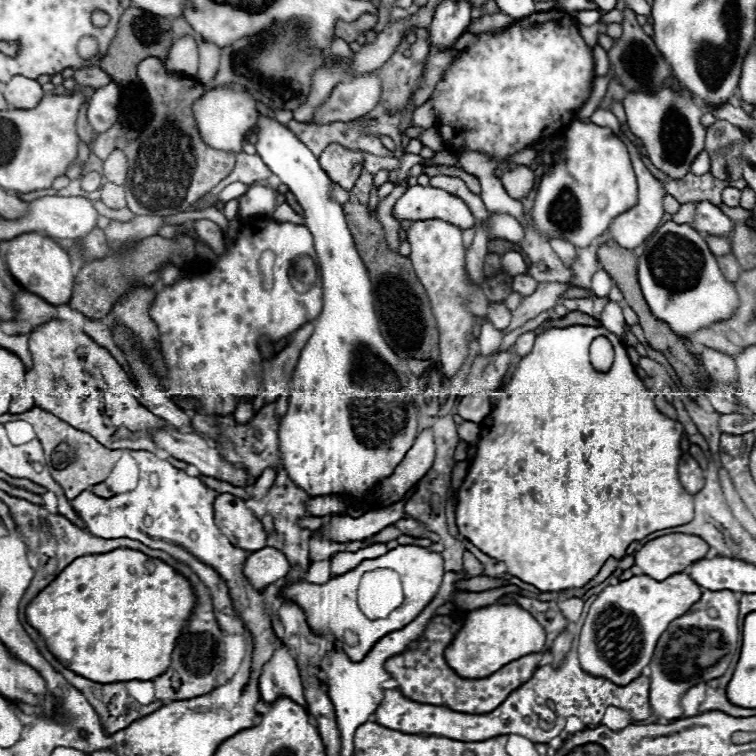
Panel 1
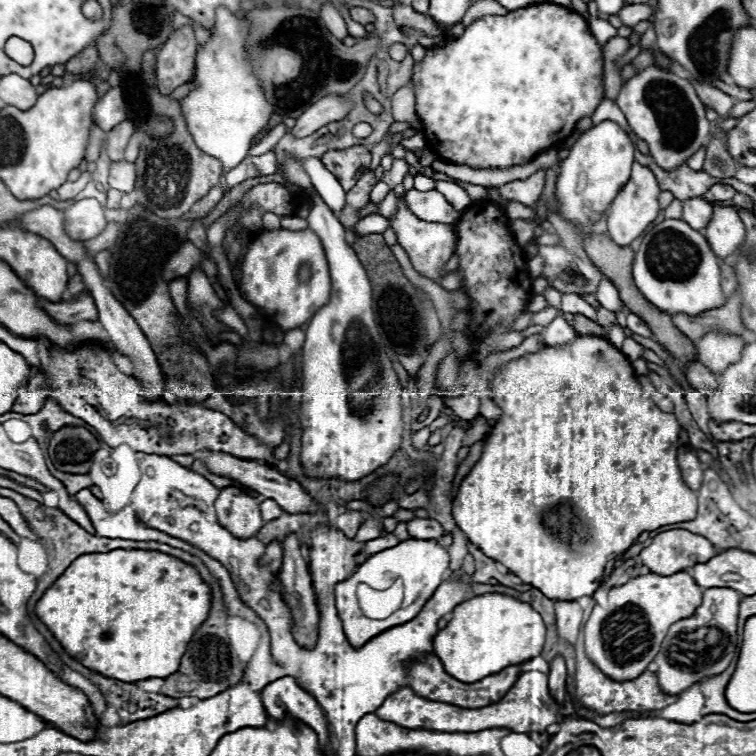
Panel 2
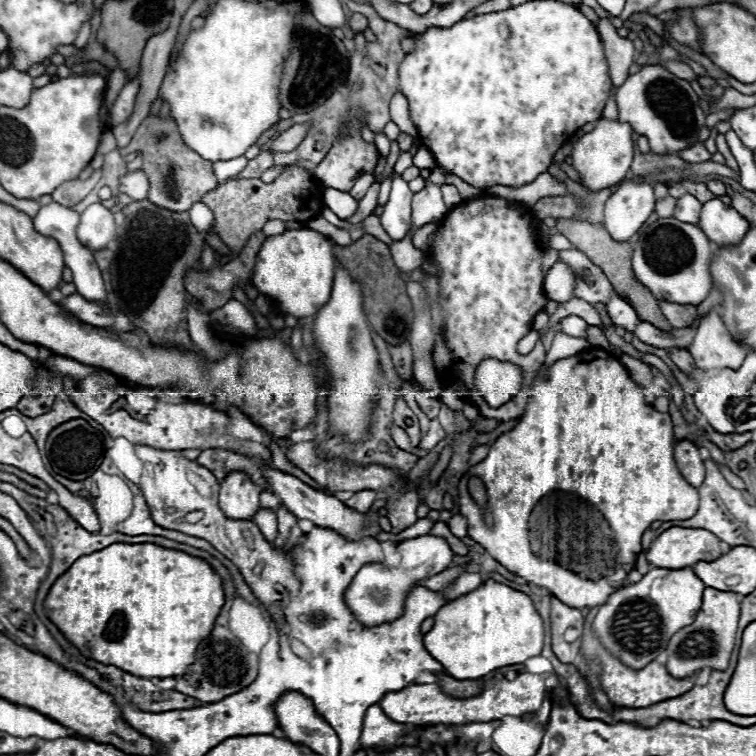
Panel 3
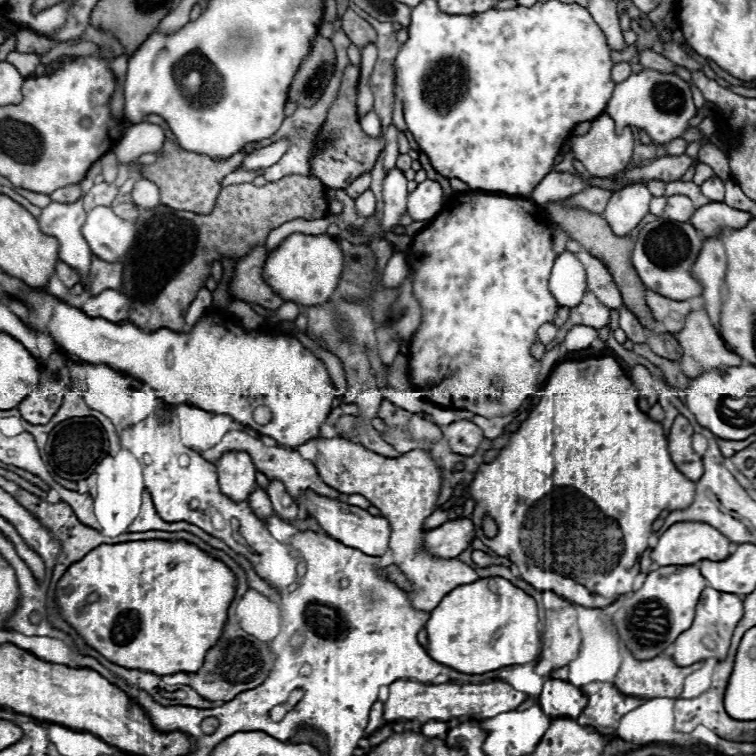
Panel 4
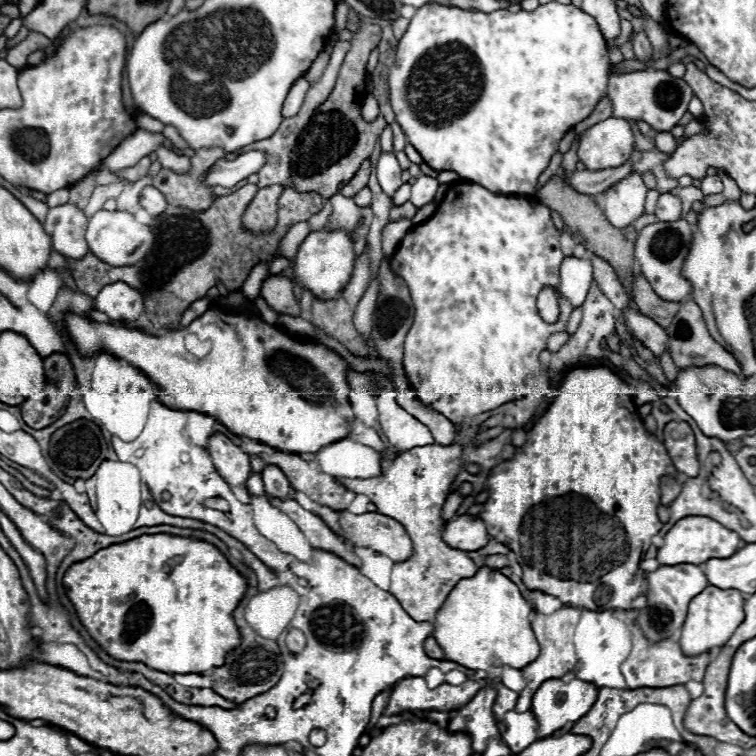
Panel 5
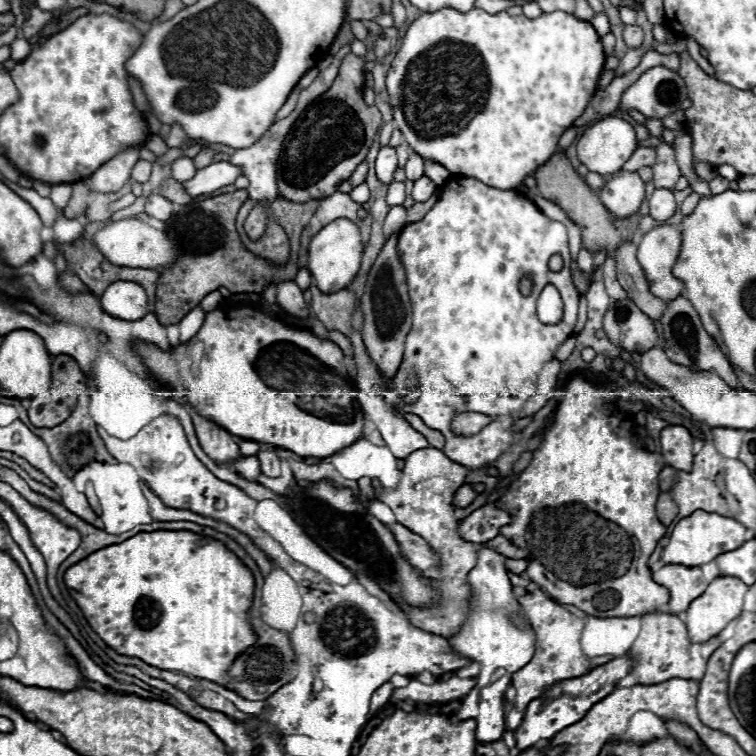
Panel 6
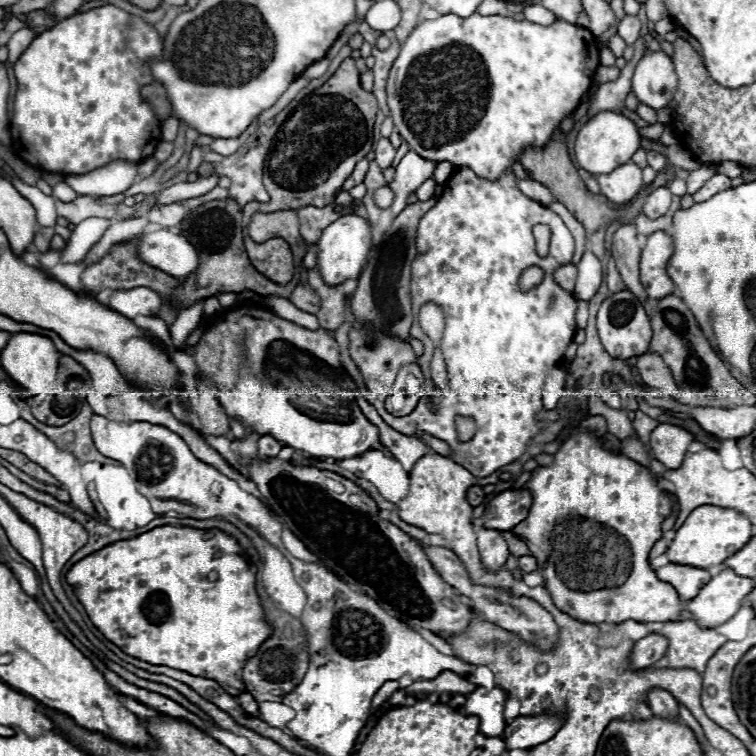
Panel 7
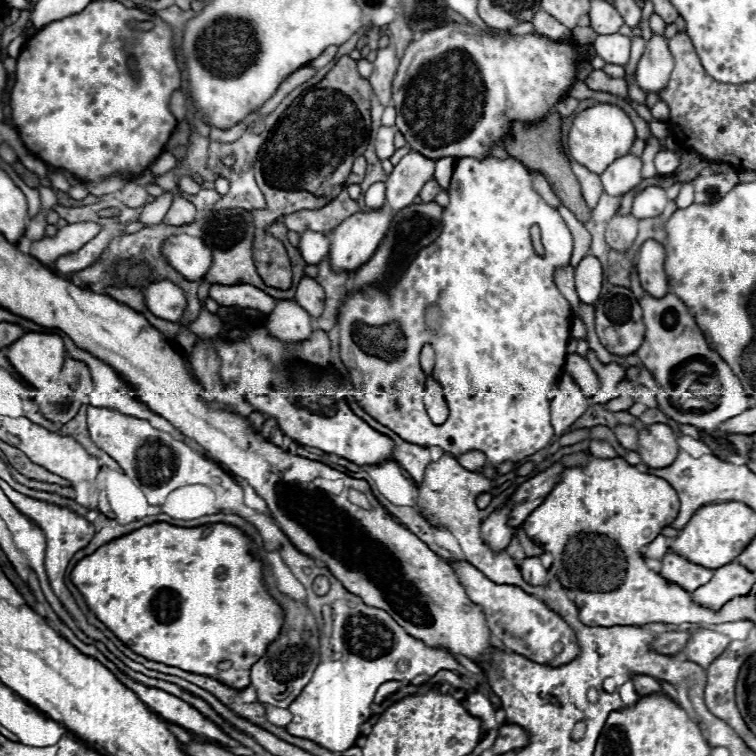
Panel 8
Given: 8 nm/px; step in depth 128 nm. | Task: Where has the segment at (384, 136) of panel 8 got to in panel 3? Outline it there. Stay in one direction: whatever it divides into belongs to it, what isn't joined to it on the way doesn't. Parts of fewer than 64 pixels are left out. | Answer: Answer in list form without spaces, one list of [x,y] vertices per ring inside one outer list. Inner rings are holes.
[[[396,176],[392,182],[390,198],[384,204],[384,212],[380,216],[384,230],[392,240],[402,240],[410,230],[412,222],[410,202],[412,202],[412,192],[408,190],[408,182]]]

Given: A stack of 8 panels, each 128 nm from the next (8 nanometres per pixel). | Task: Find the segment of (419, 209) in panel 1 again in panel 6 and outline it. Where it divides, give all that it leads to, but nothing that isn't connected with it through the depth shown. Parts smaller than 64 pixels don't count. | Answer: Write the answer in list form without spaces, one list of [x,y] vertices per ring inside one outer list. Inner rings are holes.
[[[422,176],[422,178],[418,178],[418,180],[414,182],[412,198],[414,198],[414,202],[426,202],[426,200],[428,200],[428,198],[434,194],[434,190],[436,190],[434,182],[432,182],[430,178]]]

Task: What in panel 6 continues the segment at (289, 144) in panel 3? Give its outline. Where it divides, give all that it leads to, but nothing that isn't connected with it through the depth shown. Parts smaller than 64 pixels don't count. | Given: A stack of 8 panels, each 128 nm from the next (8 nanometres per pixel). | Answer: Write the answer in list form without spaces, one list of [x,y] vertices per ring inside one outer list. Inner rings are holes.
[[[216,162],[216,164],[210,164],[206,168],[200,168],[196,170],[196,176],[182,182],[184,190],[196,198],[196,196],[202,196],[202,194],[210,194],[222,186],[230,186],[234,184],[234,180],[240,176],[240,168],[228,164],[228,162]]]

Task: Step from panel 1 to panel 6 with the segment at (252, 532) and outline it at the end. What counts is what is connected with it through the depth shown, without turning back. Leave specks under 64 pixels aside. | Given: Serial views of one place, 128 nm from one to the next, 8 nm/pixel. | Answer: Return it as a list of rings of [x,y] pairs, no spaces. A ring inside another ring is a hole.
[[[208,420],[208,426],[196,428],[198,440],[204,448],[204,452],[216,460],[216,462],[226,462],[232,464],[232,460],[240,458],[240,450],[238,450],[238,442],[232,434],[228,434],[224,428],[216,426],[216,422]]]

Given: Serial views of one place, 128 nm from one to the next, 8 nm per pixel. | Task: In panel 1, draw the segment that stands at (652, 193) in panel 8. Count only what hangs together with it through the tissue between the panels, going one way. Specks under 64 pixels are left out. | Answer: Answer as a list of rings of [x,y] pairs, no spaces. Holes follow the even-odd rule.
[[[698,202],[692,226],[702,234],[728,236],[732,232],[732,220],[712,202]]]

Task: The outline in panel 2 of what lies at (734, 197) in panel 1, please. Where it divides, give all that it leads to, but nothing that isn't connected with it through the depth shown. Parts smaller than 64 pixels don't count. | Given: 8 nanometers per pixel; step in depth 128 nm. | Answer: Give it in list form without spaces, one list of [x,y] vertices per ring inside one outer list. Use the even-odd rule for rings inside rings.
[[[716,184],[716,186],[712,186],[712,190],[708,190],[708,194],[704,198],[710,202],[722,202],[722,200],[732,200],[734,194],[736,194],[736,190],[732,186]]]

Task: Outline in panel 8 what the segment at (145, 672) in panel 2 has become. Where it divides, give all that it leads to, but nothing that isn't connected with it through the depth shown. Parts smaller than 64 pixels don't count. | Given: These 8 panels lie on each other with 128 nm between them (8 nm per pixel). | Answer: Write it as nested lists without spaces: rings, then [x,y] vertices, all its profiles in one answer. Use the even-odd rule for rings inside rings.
[[[156,522],[152,526],[144,526],[140,530],[134,530],[132,534],[124,534],[124,538],[114,538],[112,542],[100,546],[94,554],[84,556],[72,570],[70,574],[72,582],[78,586],[78,590],[82,592],[88,608],[96,614],[96,618],[100,622],[104,622],[128,648],[132,648],[136,654],[154,660],[154,662],[162,662],[168,666],[176,666],[182,668],[186,672],[192,674],[202,674],[202,676],[210,676],[216,678],[232,688],[246,688],[250,684],[248,678],[248,670],[252,668],[252,664],[256,664],[268,650],[268,646],[278,638],[282,622],[284,622],[284,608],[268,594],[266,586],[264,586],[264,578],[262,578],[262,560],[258,556],[256,550],[252,550],[250,546],[250,538],[238,530],[232,524],[204,524],[204,526],[196,526],[196,528],[182,528],[182,526],[172,526],[168,522]]]

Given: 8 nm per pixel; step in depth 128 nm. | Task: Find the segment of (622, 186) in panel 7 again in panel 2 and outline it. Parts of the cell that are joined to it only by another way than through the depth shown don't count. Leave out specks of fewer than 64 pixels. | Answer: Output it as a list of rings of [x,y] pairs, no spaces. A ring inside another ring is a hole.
[[[634,164],[630,180],[624,184],[624,188],[618,192],[618,196],[612,200],[612,204],[608,208],[608,236],[618,246],[628,246],[658,216],[658,210],[660,210],[658,192],[660,192],[660,188],[658,188],[658,182],[656,182],[654,174],[648,168],[644,168],[640,164]]]

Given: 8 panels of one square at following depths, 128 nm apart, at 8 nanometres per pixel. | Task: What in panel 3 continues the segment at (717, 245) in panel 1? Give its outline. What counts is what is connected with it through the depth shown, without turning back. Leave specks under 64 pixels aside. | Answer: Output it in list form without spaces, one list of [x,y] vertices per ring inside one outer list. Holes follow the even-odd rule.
[[[718,198],[702,204],[698,226],[718,246],[740,242],[750,228],[748,220],[742,214],[738,214],[736,210],[732,210],[732,206],[726,206]]]

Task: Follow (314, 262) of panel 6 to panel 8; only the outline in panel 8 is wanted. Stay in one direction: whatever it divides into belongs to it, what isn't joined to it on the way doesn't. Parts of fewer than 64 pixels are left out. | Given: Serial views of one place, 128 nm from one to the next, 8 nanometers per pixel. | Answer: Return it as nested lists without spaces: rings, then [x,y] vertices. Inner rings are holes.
[[[378,208],[378,210],[370,210],[370,212],[356,212],[350,218],[346,218],[342,224],[338,224],[334,228],[334,234],[330,240],[330,254],[328,254],[332,268],[336,272],[350,272],[350,270],[360,268],[364,262],[368,262],[368,258],[372,258],[372,254],[376,252],[384,234],[388,232],[392,216],[394,216],[394,212],[386,212],[384,208]]]

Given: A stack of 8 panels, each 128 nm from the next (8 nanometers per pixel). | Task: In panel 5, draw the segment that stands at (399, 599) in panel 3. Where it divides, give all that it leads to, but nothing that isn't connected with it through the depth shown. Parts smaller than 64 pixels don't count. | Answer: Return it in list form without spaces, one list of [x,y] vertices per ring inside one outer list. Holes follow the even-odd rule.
[[[458,516],[456,520],[448,520],[444,528],[444,540],[448,546],[458,550],[480,550],[490,542],[490,534],[486,532],[486,524],[478,516]]]

